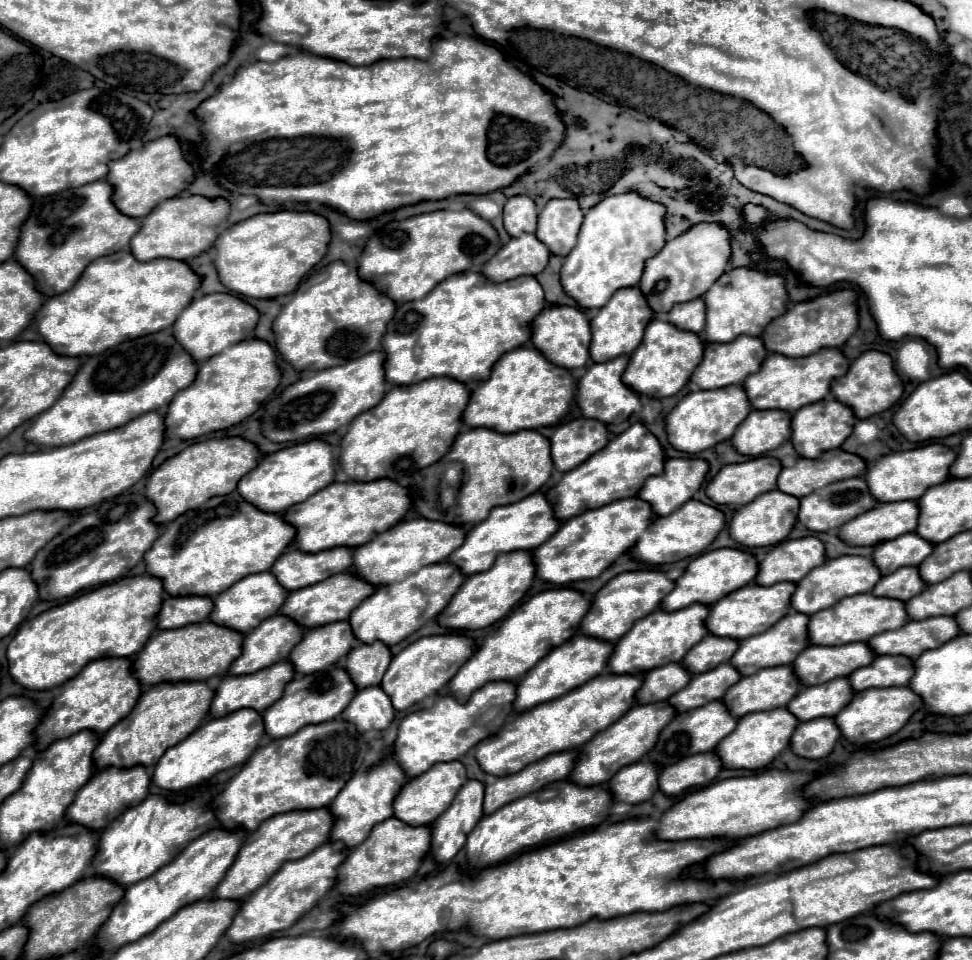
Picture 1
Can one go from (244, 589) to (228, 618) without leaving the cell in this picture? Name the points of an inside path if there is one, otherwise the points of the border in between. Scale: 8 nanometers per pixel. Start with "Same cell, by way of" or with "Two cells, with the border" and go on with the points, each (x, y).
Same cell, by way of (244, 606)

